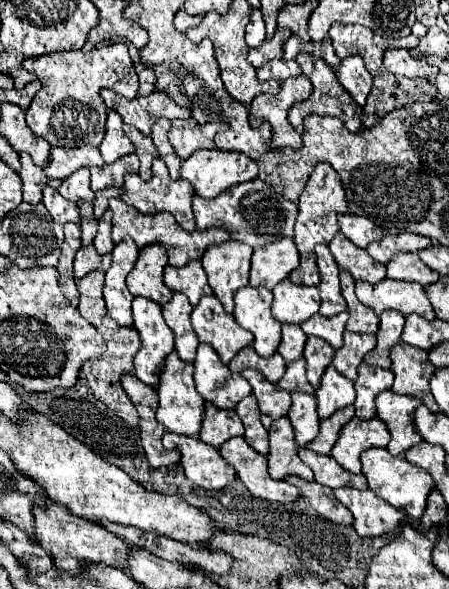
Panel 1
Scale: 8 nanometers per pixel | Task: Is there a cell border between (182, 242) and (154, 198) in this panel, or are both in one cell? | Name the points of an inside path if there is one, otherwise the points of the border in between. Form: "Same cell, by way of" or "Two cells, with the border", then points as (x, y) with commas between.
Two cells, with the border (120, 198), (127, 205), (134, 207), (145, 215), (154, 215), (167, 211), (167, 213), (171, 213), (175, 217), (178, 224), (185, 231), (196, 232)

